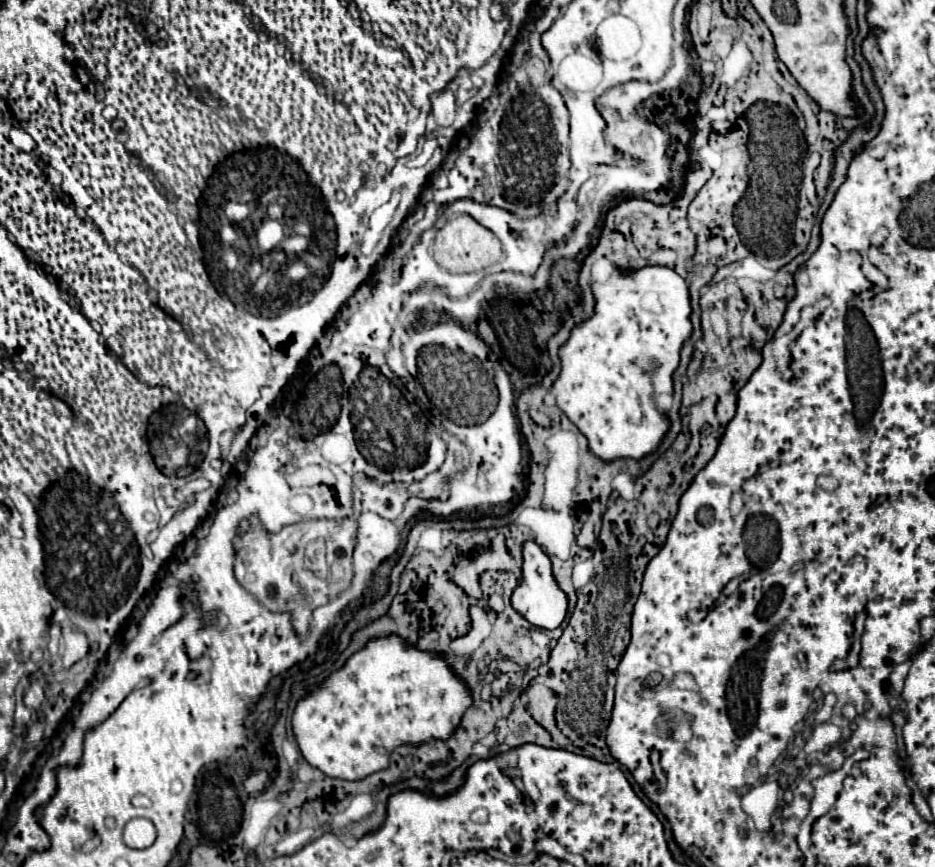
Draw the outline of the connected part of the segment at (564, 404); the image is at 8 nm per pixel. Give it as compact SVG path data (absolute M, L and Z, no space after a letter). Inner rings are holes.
M649 266L637 272L615 270L607 284L593 284L597 298L595 316L571 332L569 342L559 350L563 368L553 384L551 394L569 420L581 428L589 442L589 450L605 464L615 460L643 460L651 456L665 440L669 420L655 406L655 398L663 392L673 394L673 372L679 366L679 352L691 338L691 296L687 282L671 268Z

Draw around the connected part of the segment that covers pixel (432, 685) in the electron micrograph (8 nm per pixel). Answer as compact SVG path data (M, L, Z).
M387 636L369 642L367 648L355 652L323 686L311 688L309 696L299 700L295 708L293 730L299 748L311 766L331 778L363 780L365 776L389 766L389 754L397 744L419 744L429 742L431 738L449 738L469 706L469 688L451 672L441 656L411 648L401 636Z

